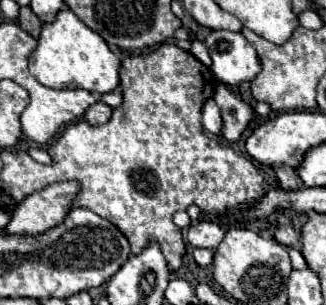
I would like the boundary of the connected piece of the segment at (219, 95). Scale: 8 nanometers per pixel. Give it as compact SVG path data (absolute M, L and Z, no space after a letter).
M218 84L216 92L214 92L214 100L222 110L222 120L224 120L224 128L222 128L222 136L230 142L238 140L240 134L246 130L248 122L256 116L254 108L242 100L238 94L234 94L228 86Z

